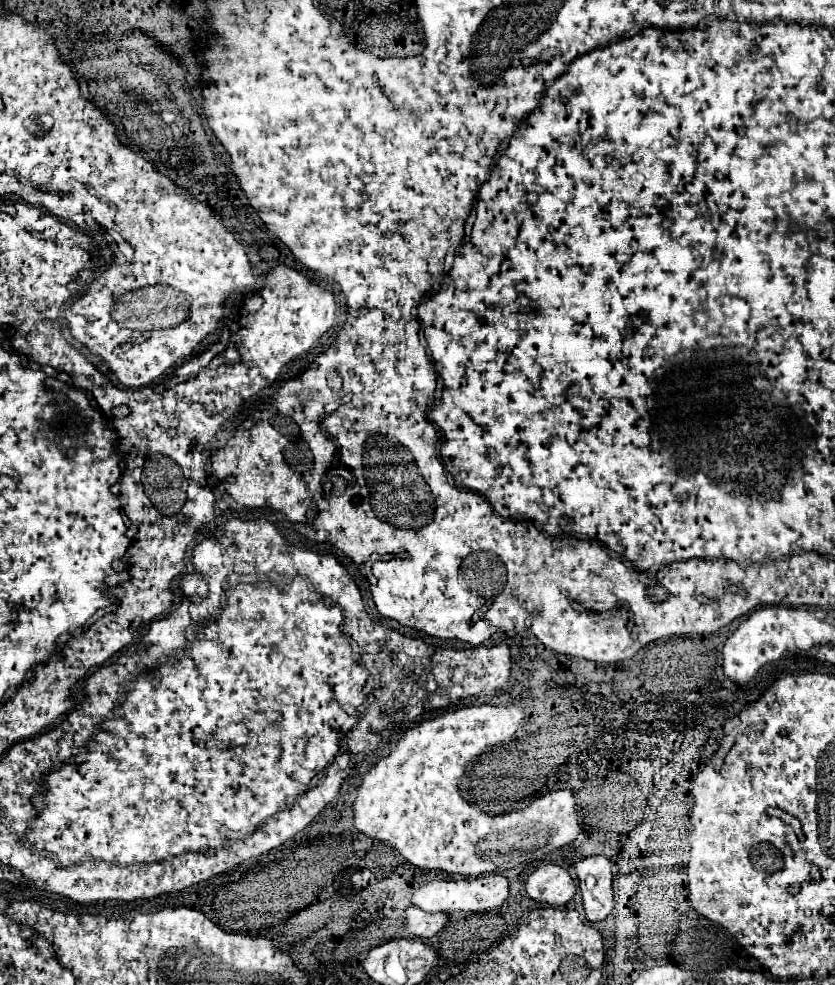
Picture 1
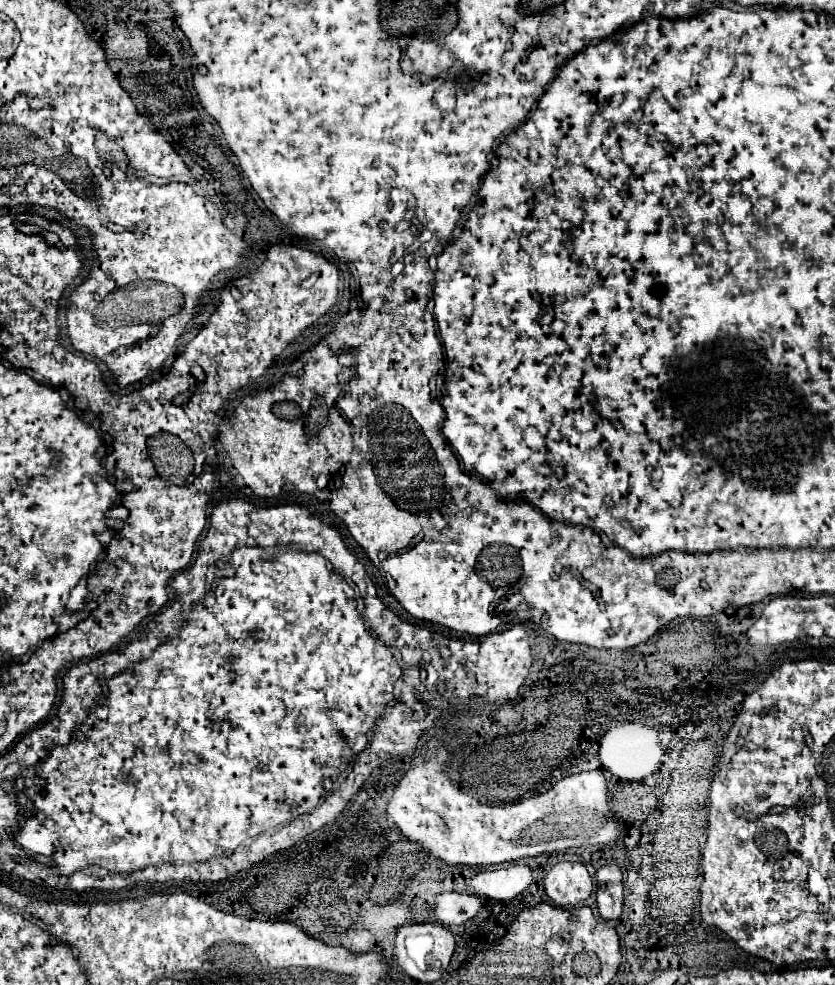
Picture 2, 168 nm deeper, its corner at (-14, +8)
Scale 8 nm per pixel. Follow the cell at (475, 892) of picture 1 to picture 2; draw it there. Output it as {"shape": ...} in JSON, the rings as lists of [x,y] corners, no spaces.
{"shape":[[[511,864],[509,868],[485,870],[469,880],[469,892],[493,898],[493,900],[511,900],[521,894],[533,882],[533,870],[527,864]]]}

